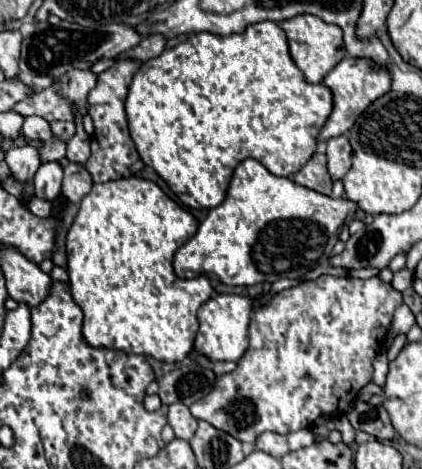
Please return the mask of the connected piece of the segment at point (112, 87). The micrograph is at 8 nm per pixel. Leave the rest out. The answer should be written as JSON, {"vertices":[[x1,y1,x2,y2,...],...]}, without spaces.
{"vertices":[[120,60,102,74,98,74,98,84,96,88,90,90,88,114,94,120,94,134,92,134,92,156,84,166,92,174,94,182,108,182,124,176,134,176,144,168,144,162,128,132,128,118,124,110,130,80,134,78,134,72,138,72,140,66,142,66,140,60]]}

